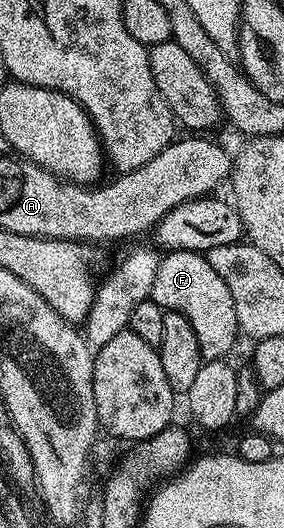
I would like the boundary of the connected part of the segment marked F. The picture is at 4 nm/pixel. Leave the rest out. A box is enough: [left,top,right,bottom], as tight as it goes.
[151,251,239,361]

